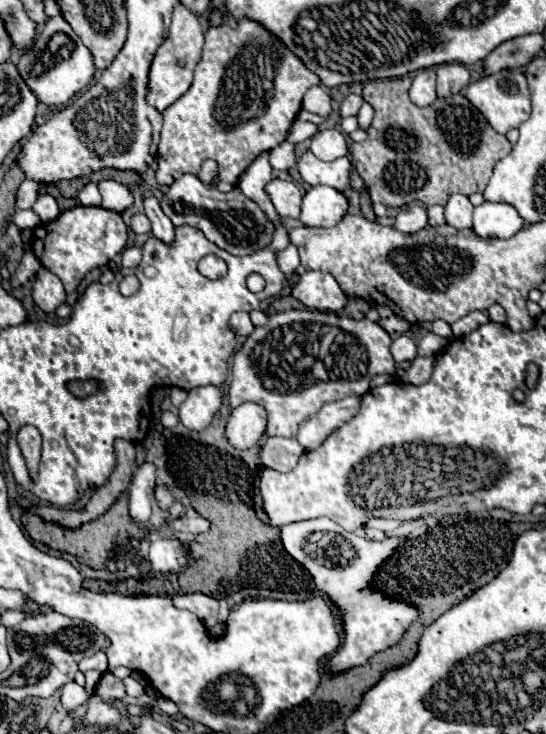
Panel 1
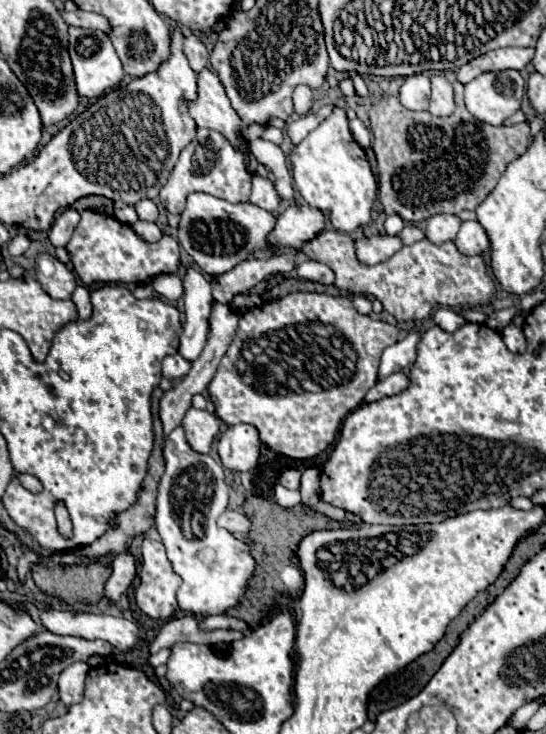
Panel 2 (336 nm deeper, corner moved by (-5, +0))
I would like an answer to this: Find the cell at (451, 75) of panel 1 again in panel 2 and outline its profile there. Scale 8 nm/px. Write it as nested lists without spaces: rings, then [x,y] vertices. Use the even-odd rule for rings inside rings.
[[[443,74],[431,76],[431,106],[429,112],[433,116],[451,116],[455,110],[453,104],[453,88]]]

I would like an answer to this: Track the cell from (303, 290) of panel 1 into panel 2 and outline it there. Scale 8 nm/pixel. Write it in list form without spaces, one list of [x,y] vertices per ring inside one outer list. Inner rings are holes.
[[[307,260],[307,262],[299,264],[297,266],[297,276],[299,278],[305,278],[305,280],[321,282],[321,284],[333,284],[335,282],[333,270],[327,264],[315,262],[315,260]]]

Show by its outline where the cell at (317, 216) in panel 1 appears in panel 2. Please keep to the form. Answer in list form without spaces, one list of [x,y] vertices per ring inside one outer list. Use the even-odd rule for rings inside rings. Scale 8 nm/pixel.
[[[289,206],[277,216],[275,228],[267,236],[271,248],[295,248],[299,250],[305,242],[313,240],[325,224],[325,214],[311,206]]]

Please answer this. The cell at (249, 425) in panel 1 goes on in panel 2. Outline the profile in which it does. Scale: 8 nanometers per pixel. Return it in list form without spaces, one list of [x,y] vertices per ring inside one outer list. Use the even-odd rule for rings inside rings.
[[[237,424],[229,426],[219,440],[219,456],[225,468],[233,472],[251,470],[259,460],[261,440],[253,426]]]

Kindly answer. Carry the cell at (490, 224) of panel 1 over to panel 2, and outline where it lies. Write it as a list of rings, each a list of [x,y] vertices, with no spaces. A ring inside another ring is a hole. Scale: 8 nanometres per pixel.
[[[477,220],[463,222],[453,242],[457,250],[465,256],[477,256],[477,254],[487,256],[489,254],[489,238],[485,230],[481,230],[481,224]]]

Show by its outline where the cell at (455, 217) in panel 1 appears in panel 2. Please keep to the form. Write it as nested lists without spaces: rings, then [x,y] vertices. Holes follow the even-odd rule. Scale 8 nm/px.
[[[437,214],[427,220],[425,238],[433,244],[443,244],[447,240],[453,240],[457,236],[457,230],[461,226],[461,220],[453,214]]]

